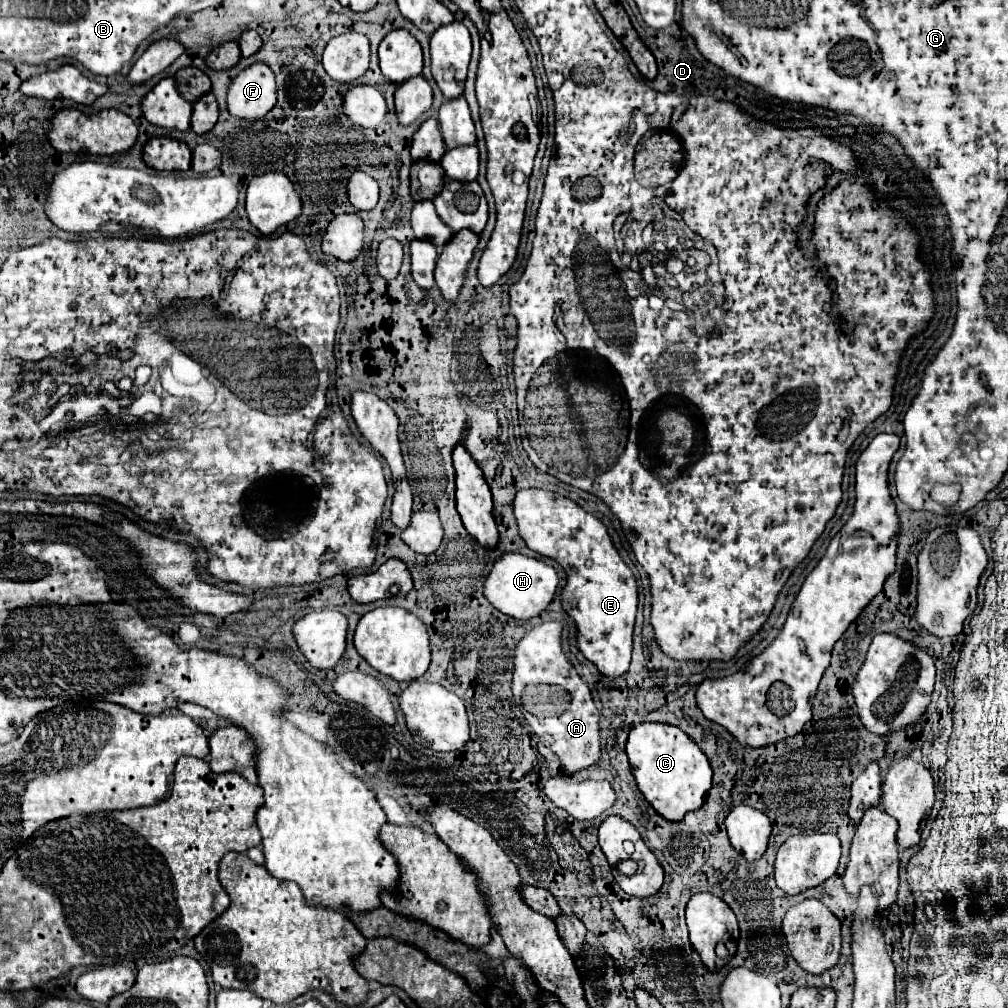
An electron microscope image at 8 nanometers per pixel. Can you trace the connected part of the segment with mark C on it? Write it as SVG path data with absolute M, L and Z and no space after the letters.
M646 722L630 730L626 754L632 774L644 798L666 820L678 822L686 812L698 810L712 784L712 770L706 754L676 726Z

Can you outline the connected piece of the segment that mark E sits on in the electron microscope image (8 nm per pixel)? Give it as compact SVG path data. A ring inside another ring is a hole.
M518 490L514 502L518 532L526 546L554 558L566 572L562 608L576 624L576 646L600 674L618 678L628 672L632 654L632 628L638 606L638 588L632 570L622 562L606 526L576 502L548 490Z

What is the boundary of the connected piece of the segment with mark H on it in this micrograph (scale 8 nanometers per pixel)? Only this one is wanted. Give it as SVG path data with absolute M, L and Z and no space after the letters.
M506 552L494 562L490 574L484 580L484 598L506 616L512 616L516 620L530 620L546 610L546 606L554 598L556 588L558 574L552 566L524 554Z

